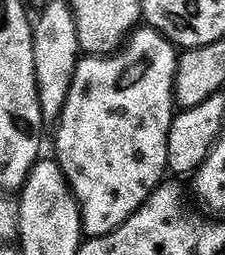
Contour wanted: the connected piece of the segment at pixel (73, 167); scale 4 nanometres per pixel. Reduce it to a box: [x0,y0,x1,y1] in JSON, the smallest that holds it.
[55,25,178,238]

